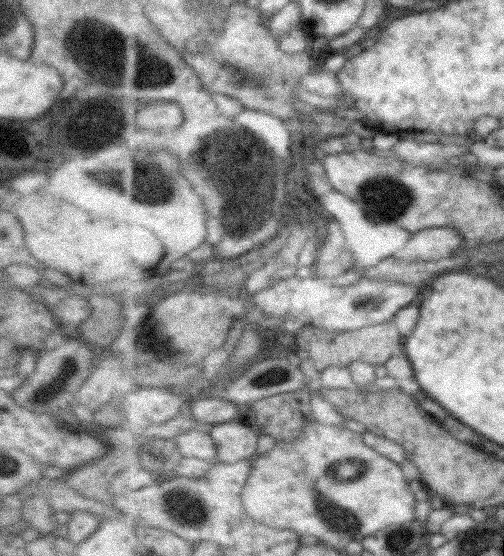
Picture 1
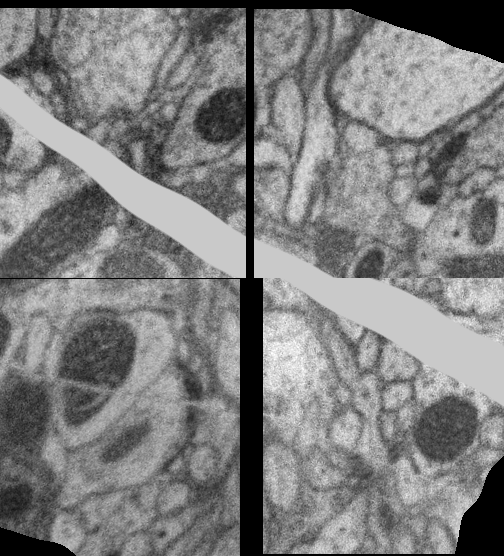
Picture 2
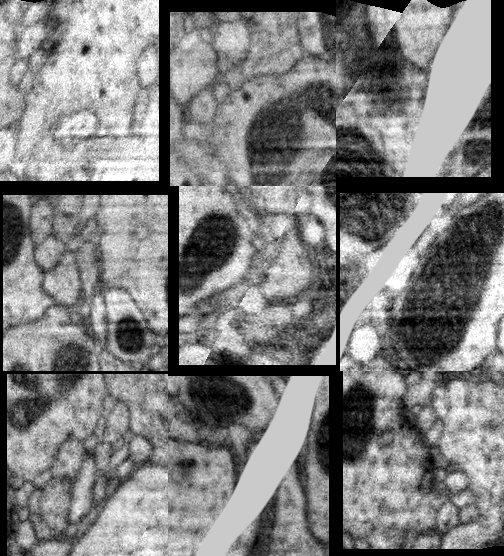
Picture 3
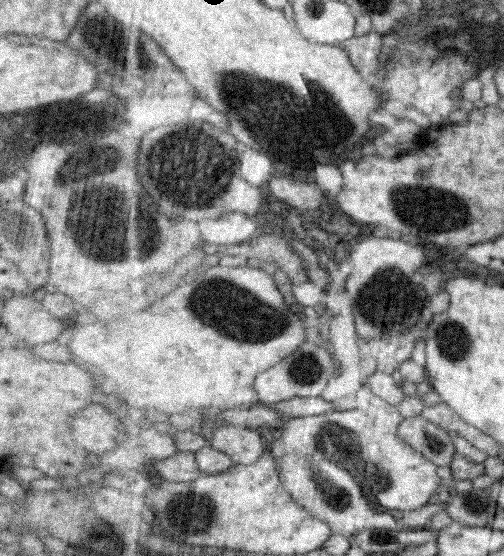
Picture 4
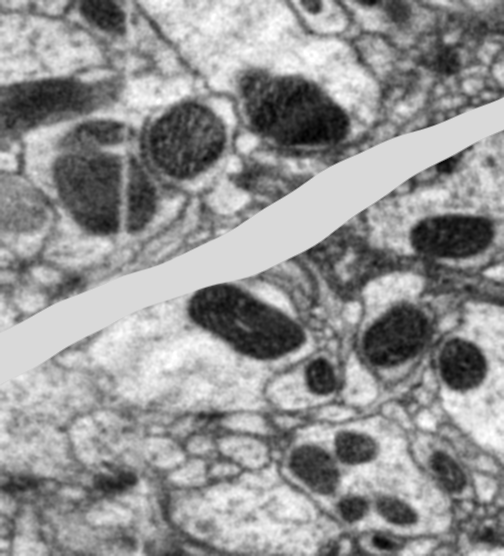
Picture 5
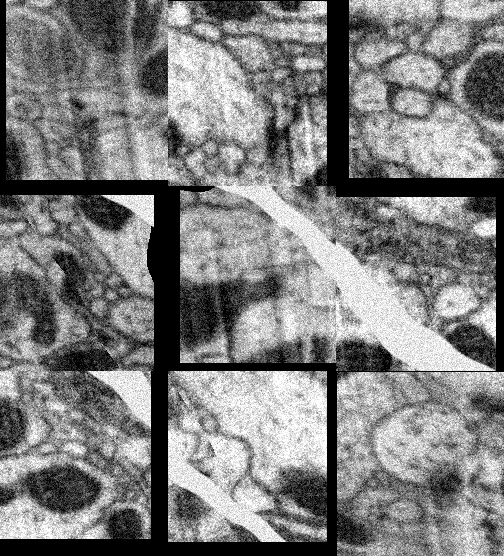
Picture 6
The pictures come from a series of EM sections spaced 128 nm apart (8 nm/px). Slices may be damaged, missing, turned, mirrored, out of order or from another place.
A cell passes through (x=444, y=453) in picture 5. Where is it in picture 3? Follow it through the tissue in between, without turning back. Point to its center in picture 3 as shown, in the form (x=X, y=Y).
(x=70, y=458)

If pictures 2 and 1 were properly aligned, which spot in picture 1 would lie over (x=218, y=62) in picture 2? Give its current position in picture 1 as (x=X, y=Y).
(x=443, y=178)

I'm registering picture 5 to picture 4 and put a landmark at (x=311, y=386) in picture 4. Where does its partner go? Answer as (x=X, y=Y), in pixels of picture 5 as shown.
(x=320, y=398)

